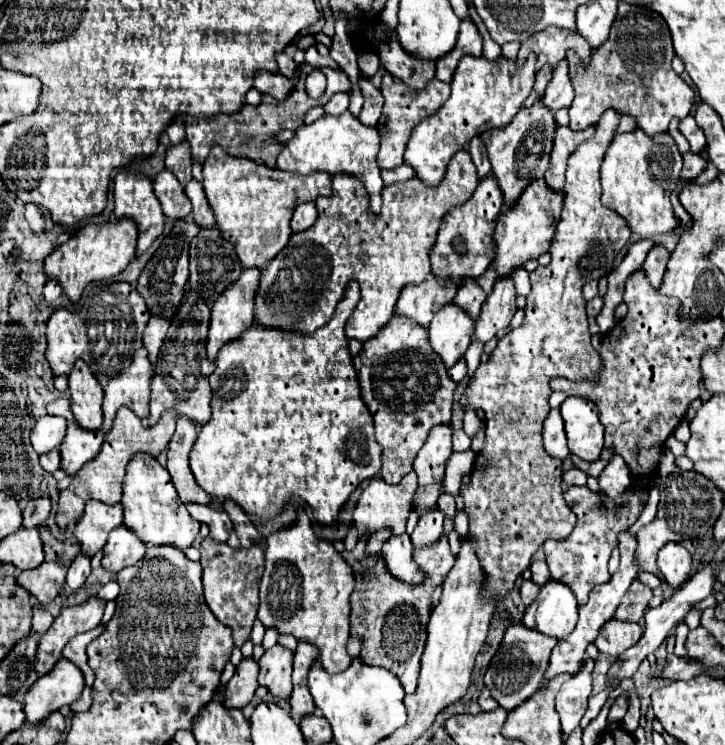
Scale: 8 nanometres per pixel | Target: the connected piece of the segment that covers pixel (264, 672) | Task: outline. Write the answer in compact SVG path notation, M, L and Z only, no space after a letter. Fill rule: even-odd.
M282 645L266 649L260 659L260 685L266 685L276 697L290 697L292 693L292 659L294 653Z

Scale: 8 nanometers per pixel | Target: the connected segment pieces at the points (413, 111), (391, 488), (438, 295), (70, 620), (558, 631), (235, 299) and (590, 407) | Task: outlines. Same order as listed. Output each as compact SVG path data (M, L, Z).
M430 79L424 87L424 91L412 91L412 87L408 87L406 83L392 83L392 85L382 85L382 95L384 95L384 111L378 123L380 129L380 153L378 153L378 165L380 169L392 169L398 167L404 159L404 149L408 143L408 137L412 133L412 129L424 121L426 117L430 117L432 113L436 113L436 109L448 99L450 95L450 83L444 83L440 79Z
M408 473L398 485L388 485L382 479L372 479L370 485L362 491L354 509L354 525L358 527L358 533L376 533L382 527L392 527L394 535L404 533L408 511L412 507L412 495L416 495L416 473Z
M430 275L428 279L424 279L424 283L404 287L396 303L396 313L406 315L426 327L432 321L434 313L442 305L450 303L454 297L456 297L454 287L444 287L444 283L436 279L436 275Z
M92 595L80 605L64 607L60 615L54 619L52 627L40 637L38 653L36 653L36 671L38 675L48 673L54 663L62 657L62 647L78 633L86 633L94 629L104 615L106 601Z
M544 583L532 605L526 607L524 625L548 637L564 639L578 621L578 603L566 583Z
M244 269L240 279L226 287L214 307L210 317L210 331L208 331L208 357L214 359L220 347L240 337L240 333L254 323L254 303L256 287L260 285L260 269Z
M566 397L566 401L560 405L560 413L566 425L566 437L568 437L570 451L584 461L596 461L604 447L604 427L598 419L596 405L584 397Z

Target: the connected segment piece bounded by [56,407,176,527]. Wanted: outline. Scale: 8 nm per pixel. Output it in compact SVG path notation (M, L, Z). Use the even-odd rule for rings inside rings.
M120 407L116 417L114 417L114 425L112 429L104 435L104 443L100 449L100 455L96 455L96 459L88 461L74 477L74 481L70 483L68 489L64 489L60 493L60 501L58 501L58 515L56 515L56 523L60 527L72 527L84 513L84 503L90 499L98 499L104 501L108 505L118 503L122 497L122 479L124 479L124 469L126 463L132 459L132 455L136 451L148 451L152 455L158 455L170 441L172 433L176 427L176 411L164 411L164 415L160 417L158 425L152 425L148 429L142 427L142 419L136 417L128 407Z

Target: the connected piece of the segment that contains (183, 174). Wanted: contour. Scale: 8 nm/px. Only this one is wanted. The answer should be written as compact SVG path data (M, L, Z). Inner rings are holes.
M186 139L166 149L166 169L170 169L182 185L186 185L192 179L192 155Z

